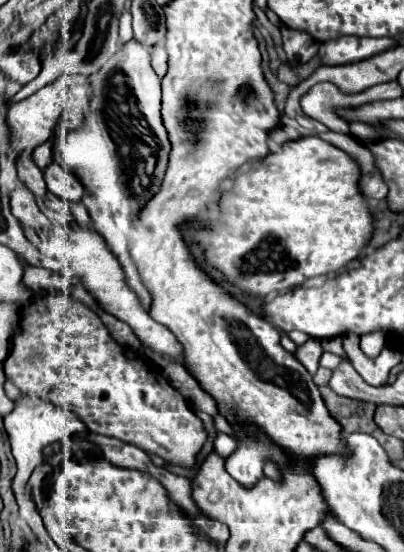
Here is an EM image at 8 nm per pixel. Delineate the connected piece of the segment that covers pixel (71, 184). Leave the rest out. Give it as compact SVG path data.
M50 164L44 170L44 180L46 186L52 194L56 194L60 200L64 200L66 204L76 204L82 202L84 196L84 186L80 184L80 180L76 178L74 172L64 170L60 164Z

